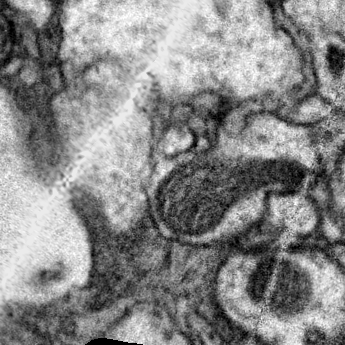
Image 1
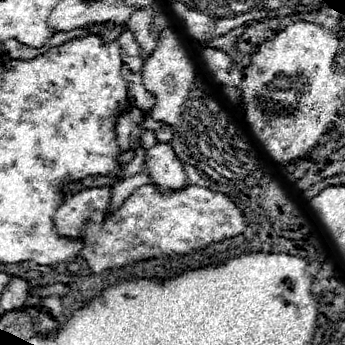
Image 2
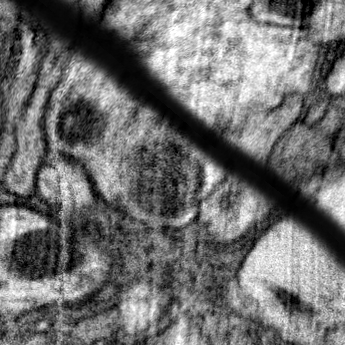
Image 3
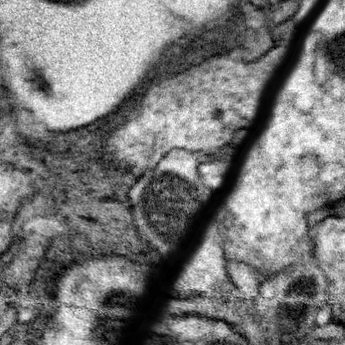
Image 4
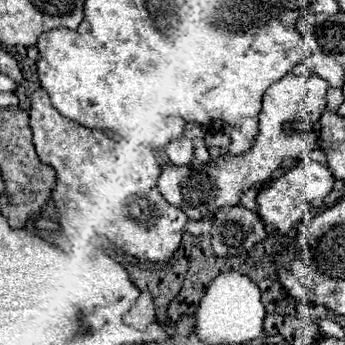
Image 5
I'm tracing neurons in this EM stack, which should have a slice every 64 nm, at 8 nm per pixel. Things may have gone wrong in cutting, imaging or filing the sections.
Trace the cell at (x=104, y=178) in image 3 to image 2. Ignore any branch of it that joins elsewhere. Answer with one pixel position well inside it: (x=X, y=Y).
(x=224, y=134)

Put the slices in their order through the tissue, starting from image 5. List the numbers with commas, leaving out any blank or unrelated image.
5, 3, 4, 1, 2

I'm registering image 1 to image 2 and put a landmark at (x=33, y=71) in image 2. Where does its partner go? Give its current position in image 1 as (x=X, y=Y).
(x=256, y=5)

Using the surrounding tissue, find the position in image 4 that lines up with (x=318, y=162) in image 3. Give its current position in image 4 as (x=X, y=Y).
(x=241, y=13)

